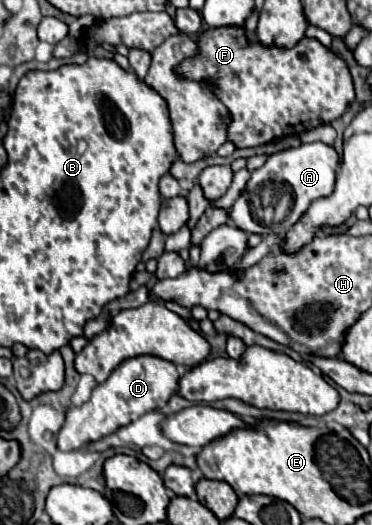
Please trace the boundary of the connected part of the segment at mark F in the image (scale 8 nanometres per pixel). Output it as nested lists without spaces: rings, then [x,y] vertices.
[[[237,25],[213,27],[199,33],[197,53],[189,59],[183,59],[175,67],[175,73],[191,81],[213,83],[217,99],[229,109],[231,115],[231,121],[227,125],[227,141],[231,141],[237,149],[259,147],[287,135],[301,135],[303,131],[315,129],[319,125],[327,125],[339,119],[345,113],[345,109],[355,101],[353,79],[347,63],[331,49],[321,45],[317,39],[303,37],[291,49],[265,47],[257,39],[249,41],[245,35],[245,27],[237,27]]]

